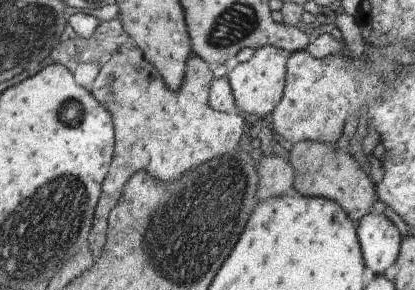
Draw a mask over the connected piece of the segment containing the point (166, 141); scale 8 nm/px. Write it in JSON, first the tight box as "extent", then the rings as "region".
{"extent":[91,44,245,256],"region":[[[135,44],[121,46],[101,72],[107,74],[107,84],[99,86],[97,80],[97,88],[92,92],[97,100],[110,110],[113,118],[115,156],[111,162],[110,174],[103,183],[103,194],[97,208],[97,226],[91,230],[91,242],[95,246],[93,252],[97,256],[105,252],[107,218],[114,205],[119,202],[125,182],[137,170],[141,170],[143,164],[147,166],[147,158],[151,158],[153,170],[161,172],[163,180],[169,180],[215,156],[238,149],[239,140],[245,132],[245,118],[241,114],[237,116],[225,114],[223,111],[215,112],[209,106],[213,72],[209,63],[194,51],[187,62],[186,80],[177,92],[167,86],[163,75]]]}

